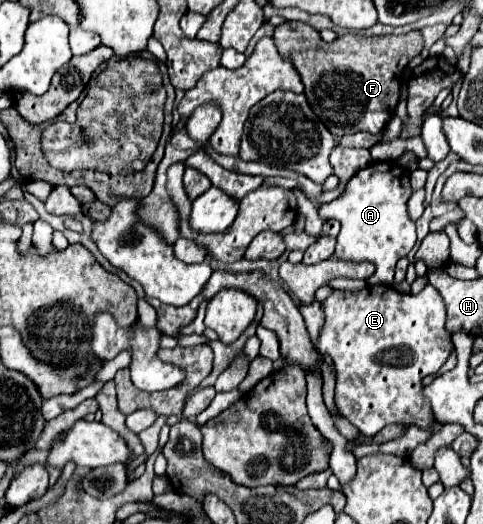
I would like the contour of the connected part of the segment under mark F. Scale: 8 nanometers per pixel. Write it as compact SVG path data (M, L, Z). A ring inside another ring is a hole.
M288 23L288 29L274 31L272 39L278 53L292 61L294 69L302 77L304 95L312 105L312 111L322 123L326 123L334 137L356 131L380 133L394 117L394 109L400 99L402 75L408 63L422 51L420 31L380 37L344 33L332 43L326 43L314 27L306 23Z

